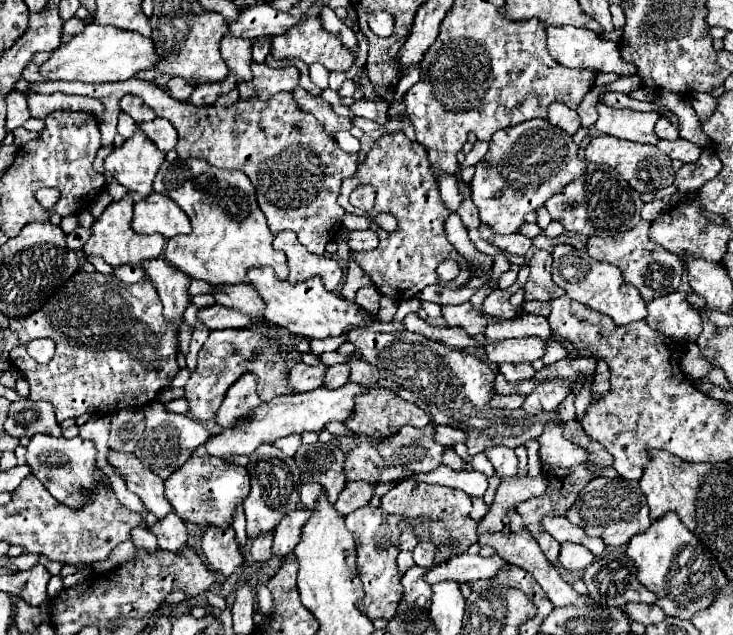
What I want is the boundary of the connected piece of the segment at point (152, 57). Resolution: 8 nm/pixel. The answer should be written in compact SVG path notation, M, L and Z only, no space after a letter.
M88 22L84 32L72 36L70 40L60 44L60 48L52 50L52 56L40 66L40 74L52 82L120 82L132 78L140 70L152 68L156 60L158 56L150 38L114 26L100 26L96 22Z

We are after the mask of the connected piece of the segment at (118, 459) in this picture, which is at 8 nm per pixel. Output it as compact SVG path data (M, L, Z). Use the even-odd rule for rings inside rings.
M110 450L108 462L116 468L116 472L120 472L126 486L140 496L140 500L144 502L148 512L152 512L154 516L160 516L160 518L164 518L166 514L172 512L172 506L168 504L168 500L164 496L164 480L160 476L152 474L148 468L144 468L134 454Z

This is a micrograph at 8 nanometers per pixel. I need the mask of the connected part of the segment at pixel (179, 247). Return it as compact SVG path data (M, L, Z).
M176 160L176 162L164 162L154 178L154 192L164 194L172 198L190 218L192 232L188 236L174 236L166 244L164 258L174 268L182 270L190 278L206 280L214 286L234 286L234 284L248 284L246 274L252 268L264 268L272 266L276 276L280 280L286 280L288 276L288 264L284 252L278 252L272 248L274 234L270 232L266 218L262 216L262 210L256 202L256 192L244 172L236 170L220 170L210 166L204 160Z

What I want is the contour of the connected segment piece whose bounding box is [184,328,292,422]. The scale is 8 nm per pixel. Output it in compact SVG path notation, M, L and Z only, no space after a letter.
M254 328L212 330L198 352L198 368L196 374L192 374L188 384L184 386L184 396L190 402L192 416L200 422L206 422L216 416L228 386L232 386L232 382L236 382L236 378L244 372L256 372L260 400L272 400L274 396L290 394L292 390L288 390L286 386L286 370L290 370L290 364L286 364L286 360L282 358L280 344L266 332L258 332Z

